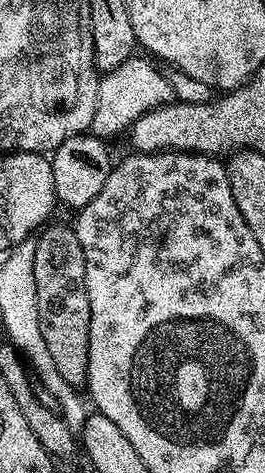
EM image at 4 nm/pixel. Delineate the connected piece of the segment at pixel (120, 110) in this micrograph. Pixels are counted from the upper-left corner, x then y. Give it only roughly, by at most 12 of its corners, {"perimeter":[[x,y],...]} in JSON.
{"perimeter":[[148,56],[98,80],[94,136],[124,134],[174,100]]}

